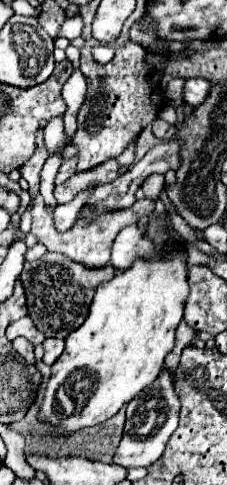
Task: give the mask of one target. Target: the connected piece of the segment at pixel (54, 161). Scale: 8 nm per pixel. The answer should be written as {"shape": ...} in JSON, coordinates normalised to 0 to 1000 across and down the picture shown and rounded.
{"shape":[[[238,318],[238,322],[220,322],[203,330],[203,338],[185,346],[185,359],[176,359],[176,400],[185,400],[185,408],[194,408],[194,416],[203,416],[211,429],[247,425],[229,392],[238,392],[238,367],[247,367],[247,355],[256,355],[264,338],[273,338],[264,318]]]}

